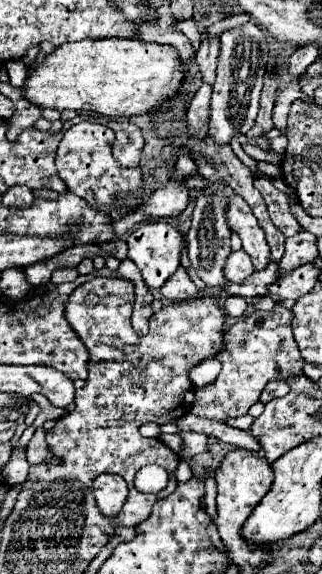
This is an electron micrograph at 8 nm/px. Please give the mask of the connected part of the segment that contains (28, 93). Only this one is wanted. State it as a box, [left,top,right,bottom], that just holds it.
[22,39,182,117]

